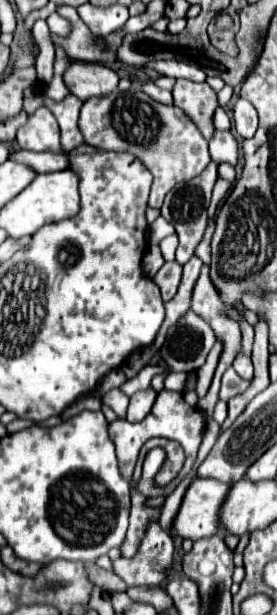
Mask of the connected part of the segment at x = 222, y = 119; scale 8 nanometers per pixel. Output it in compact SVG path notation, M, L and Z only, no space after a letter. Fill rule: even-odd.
M221 106L215 110L215 116L213 116L213 126L215 126L217 130L229 130L229 128L231 128L231 120L229 120L227 112L225 112Z

